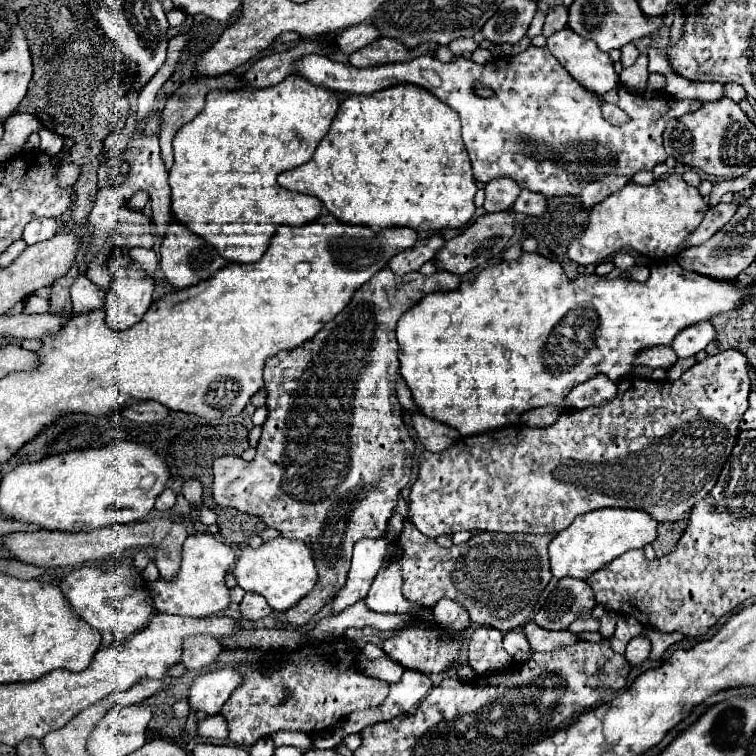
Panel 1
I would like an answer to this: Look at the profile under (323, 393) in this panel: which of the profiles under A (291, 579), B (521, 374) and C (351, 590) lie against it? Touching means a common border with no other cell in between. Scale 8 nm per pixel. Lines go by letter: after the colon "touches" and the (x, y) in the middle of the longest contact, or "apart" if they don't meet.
A: touches (314, 565)
B: touches (406, 311)
C: touches (351, 561)

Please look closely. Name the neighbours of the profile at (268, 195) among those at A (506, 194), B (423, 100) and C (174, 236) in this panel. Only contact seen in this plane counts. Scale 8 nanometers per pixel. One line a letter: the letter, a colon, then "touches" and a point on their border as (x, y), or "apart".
A: apart
B: touches (312, 154)
C: touches (199, 236)

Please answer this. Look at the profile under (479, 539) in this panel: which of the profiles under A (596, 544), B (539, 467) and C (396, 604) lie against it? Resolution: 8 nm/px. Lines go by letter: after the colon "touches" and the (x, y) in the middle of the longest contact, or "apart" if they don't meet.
A: touches (548, 555)
B: touches (515, 532)
C: touches (401, 579)

